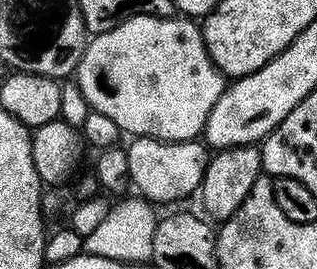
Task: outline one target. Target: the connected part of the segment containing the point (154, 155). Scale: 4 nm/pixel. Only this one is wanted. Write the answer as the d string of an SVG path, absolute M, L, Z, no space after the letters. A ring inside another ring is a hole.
M153 136L130 139L125 148L129 183L145 200L154 205L173 204L196 193L203 182L205 167L209 165L210 153L200 139L166 142Z

